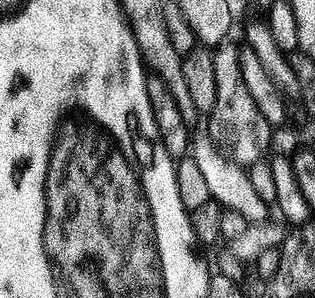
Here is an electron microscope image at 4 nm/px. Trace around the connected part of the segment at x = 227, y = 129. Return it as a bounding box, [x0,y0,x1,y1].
[208,44,276,168]

